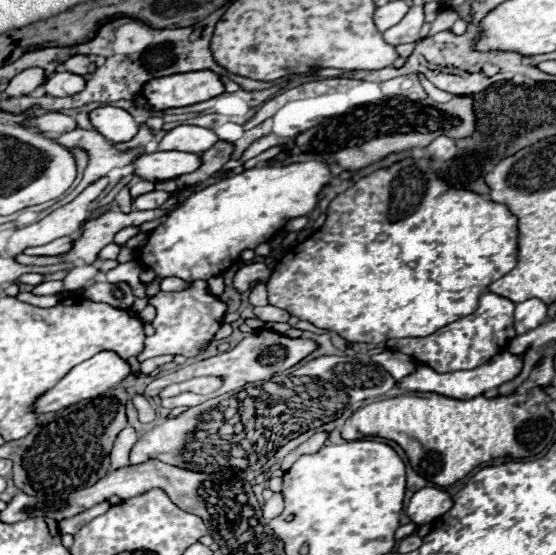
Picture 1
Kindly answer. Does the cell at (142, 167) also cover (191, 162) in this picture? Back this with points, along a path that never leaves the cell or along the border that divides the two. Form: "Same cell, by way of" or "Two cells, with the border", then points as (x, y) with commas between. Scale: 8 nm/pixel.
Same cell, by way of (166, 164)

